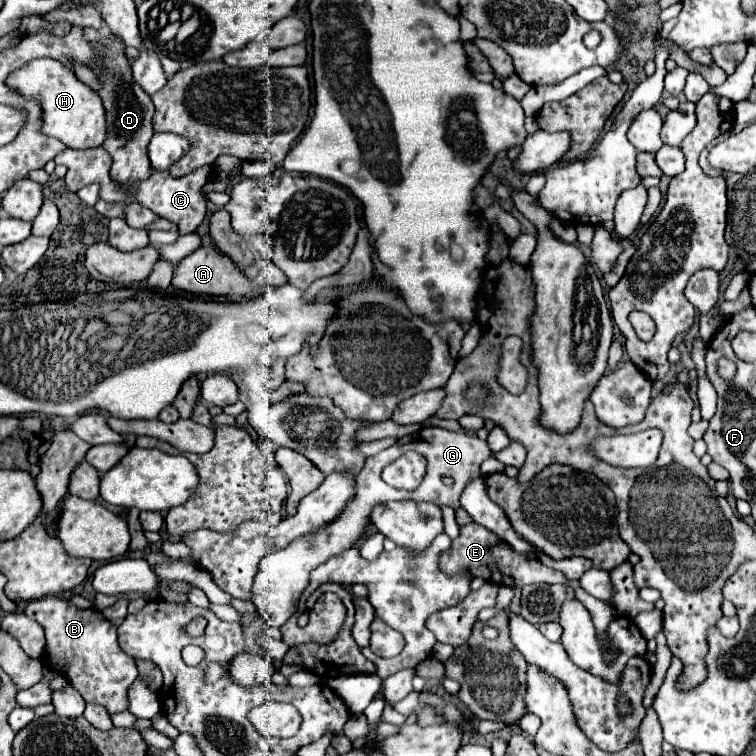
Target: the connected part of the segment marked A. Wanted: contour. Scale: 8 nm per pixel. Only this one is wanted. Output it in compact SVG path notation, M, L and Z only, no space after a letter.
M199 247L191 255L187 255L175 269L171 287L179 293L191 293L201 297L221 297L225 301L243 301L247 293L251 293L251 281L215 247Z

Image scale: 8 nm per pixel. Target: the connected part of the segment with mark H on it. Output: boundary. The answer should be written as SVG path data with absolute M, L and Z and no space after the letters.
M33 59L25 67L13 71L7 81L11 89L15 89L21 97L29 101L37 101L41 105L41 133L47 137L59 139L67 147L87 149L101 147L107 139L107 123L105 109L101 97L93 93L85 83L81 83L73 71L67 71L55 59Z

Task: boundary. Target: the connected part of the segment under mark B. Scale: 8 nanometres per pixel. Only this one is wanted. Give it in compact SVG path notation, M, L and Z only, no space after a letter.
M55 595L29 601L27 605L17 605L1 597L1 603L3 611L23 613L45 629L45 661L49 661L49 665L57 665L63 675L67 675L69 685L75 687L87 703L99 703L109 713L127 709L127 689L137 677L137 665L135 659L121 651L117 643L117 629L105 621L97 609L79 609L71 601Z

